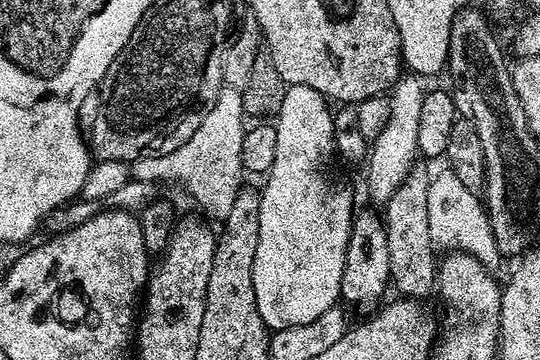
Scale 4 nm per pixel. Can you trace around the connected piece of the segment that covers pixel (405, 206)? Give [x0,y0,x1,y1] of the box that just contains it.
[382,168,437,299]

